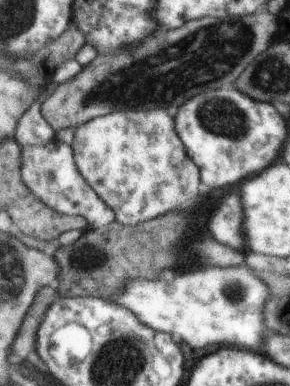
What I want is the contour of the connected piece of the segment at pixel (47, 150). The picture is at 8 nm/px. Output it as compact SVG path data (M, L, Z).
M53 138L48 145L21 145L21 148L22 181L36 198L58 213L83 216L88 220L89 226L95 229L114 224L115 211L79 170L78 163L74 162L74 147L71 144L60 143Z

